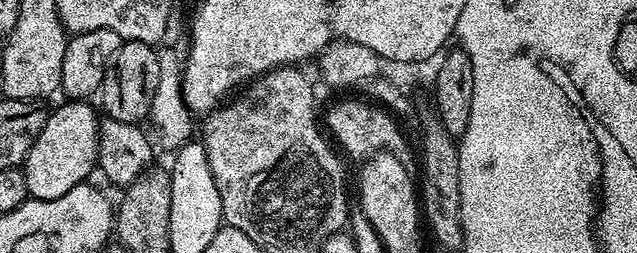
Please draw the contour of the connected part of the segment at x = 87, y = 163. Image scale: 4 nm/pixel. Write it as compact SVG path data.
M71 99L63 102L56 110L49 112L45 119L45 126L37 141L26 155L22 168L29 198L37 201L49 201L58 199L70 191L70 187L78 187L89 180L88 177L97 168L96 156L98 155L98 139L100 138L100 117L91 109L88 101L73 101Z

